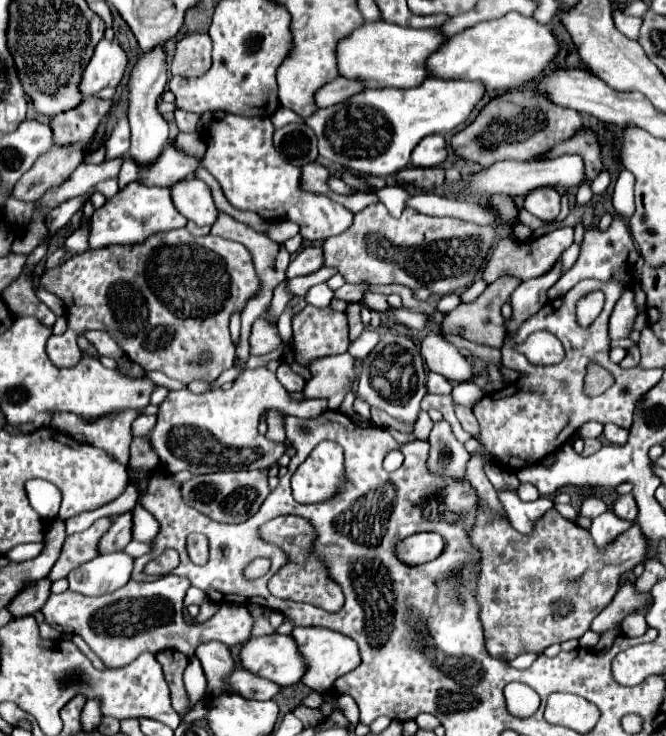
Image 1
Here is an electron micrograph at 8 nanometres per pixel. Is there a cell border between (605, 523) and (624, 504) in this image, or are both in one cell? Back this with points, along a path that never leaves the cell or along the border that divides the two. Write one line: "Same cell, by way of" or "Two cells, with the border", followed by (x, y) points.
Two cells, with the border (611, 509), (612, 512), (616, 514), (616, 516), (619, 516), (624, 520), (634, 522)

